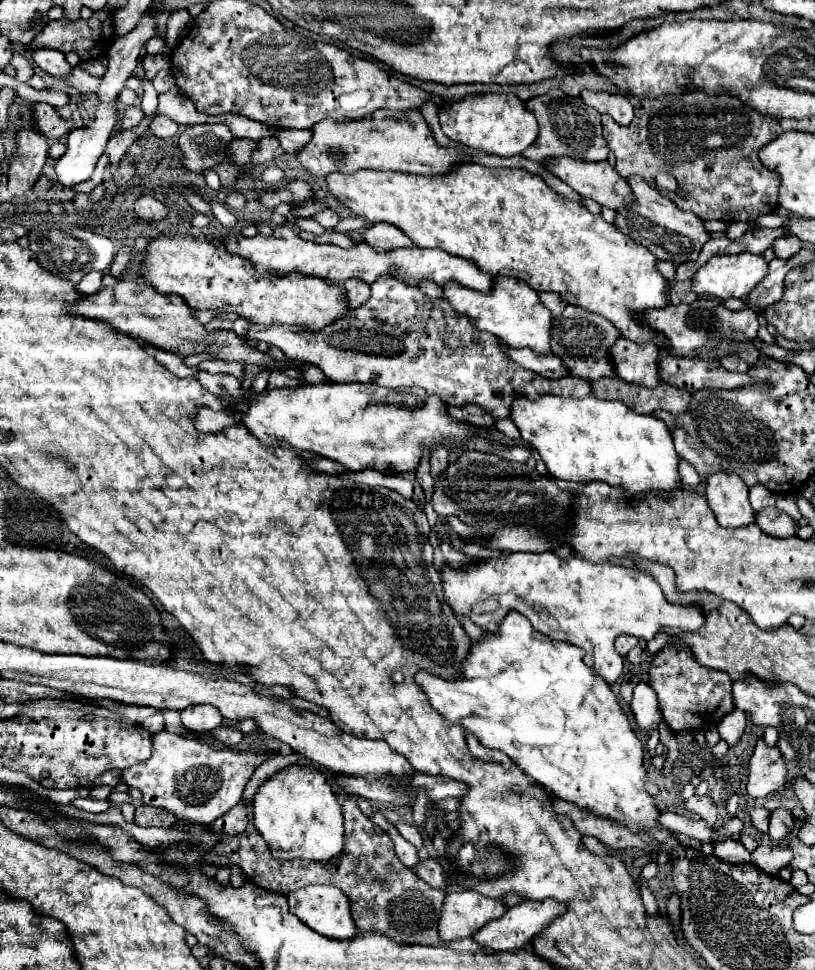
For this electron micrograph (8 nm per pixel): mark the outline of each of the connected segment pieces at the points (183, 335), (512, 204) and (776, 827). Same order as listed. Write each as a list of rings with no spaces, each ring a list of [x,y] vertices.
[[[118,280],[112,286],[102,286],[96,294],[80,296],[80,300],[76,300],[76,304],[72,304],[72,312],[80,312],[88,318],[104,320],[134,338],[142,338],[160,348],[180,352],[182,356],[190,356],[190,354],[206,350],[226,362],[274,364],[276,366],[276,362],[270,358],[270,354],[262,354],[260,350],[252,348],[242,336],[234,334],[232,330],[208,332],[196,320],[196,316],[188,308],[188,304],[184,304],[184,300],[180,300],[180,296],[160,294],[142,280]]]
[[[460,164],[444,176],[414,176],[402,172],[356,172],[346,176],[332,172],[326,178],[326,186],[334,198],[366,222],[388,222],[398,226],[416,246],[440,248],[452,256],[472,260],[480,270],[524,278],[532,288],[550,290],[562,294],[568,304],[588,308],[612,320],[624,338],[632,342],[656,342],[664,348],[664,338],[650,328],[636,324],[630,312],[642,312],[644,308],[662,308],[668,304],[664,286],[666,280],[654,268],[654,256],[648,248],[632,242],[614,224],[604,222],[602,216],[592,214],[580,202],[572,202],[556,194],[540,176],[522,168],[490,168],[482,164]]]
[[[774,810],[770,816],[770,828],[768,828],[768,836],[776,842],[786,840],[790,834],[794,832],[794,816],[790,810]]]

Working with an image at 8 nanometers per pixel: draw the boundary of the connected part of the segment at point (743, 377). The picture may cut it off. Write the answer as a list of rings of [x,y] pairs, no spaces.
[[[662,354],[660,358],[660,378],[670,386],[696,394],[698,390],[714,388],[744,388],[752,380],[748,374],[728,372],[718,360],[700,358],[680,358],[672,354]]]

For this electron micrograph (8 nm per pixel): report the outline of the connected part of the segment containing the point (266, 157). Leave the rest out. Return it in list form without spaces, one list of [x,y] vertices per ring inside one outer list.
[[[274,136],[262,138],[262,140],[258,142],[258,150],[252,154],[252,164],[254,164],[254,166],[258,166],[258,164],[268,164],[268,162],[272,162],[274,158],[278,158],[282,152],[284,152],[284,150],[280,148],[280,144],[278,144],[278,140],[276,140]]]

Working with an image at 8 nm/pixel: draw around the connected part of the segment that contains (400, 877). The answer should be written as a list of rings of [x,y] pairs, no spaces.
[[[348,798],[342,804],[344,816],[344,850],[330,862],[310,862],[310,860],[276,860],[272,852],[268,852],[268,844],[260,834],[250,836],[234,836],[220,840],[206,856],[204,862],[216,866],[240,866],[246,878],[270,892],[290,894],[296,888],[310,884],[330,884],[340,888],[352,906],[354,924],[360,932],[380,932],[390,936],[398,944],[424,944],[424,946],[450,946],[456,950],[475,951],[479,945],[471,938],[444,942],[438,936],[436,922],[440,920],[440,908],[444,902],[444,892],[432,888],[422,878],[418,878],[410,868],[406,868],[396,852],[392,838],[376,826],[370,818],[366,818],[356,800]]]

